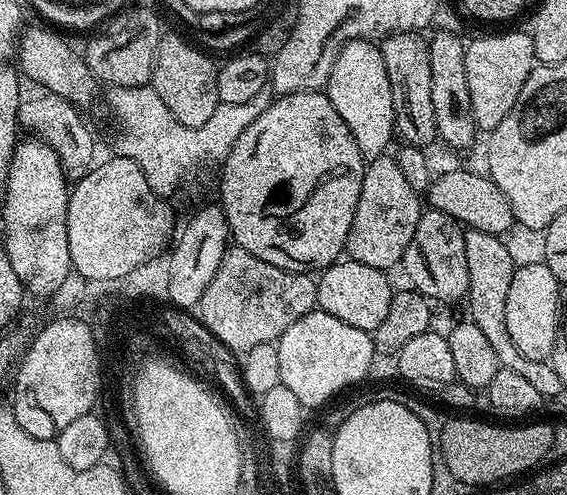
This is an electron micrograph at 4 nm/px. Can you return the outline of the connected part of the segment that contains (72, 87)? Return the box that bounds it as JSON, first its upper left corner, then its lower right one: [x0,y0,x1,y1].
[16,24,100,108]

